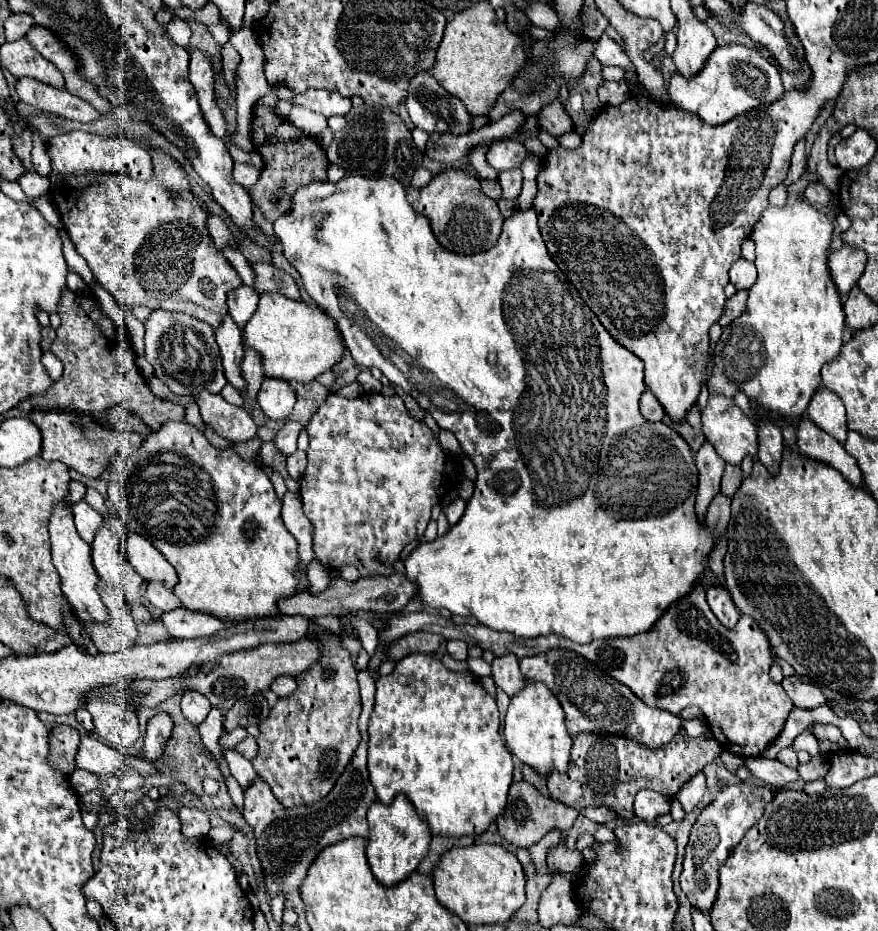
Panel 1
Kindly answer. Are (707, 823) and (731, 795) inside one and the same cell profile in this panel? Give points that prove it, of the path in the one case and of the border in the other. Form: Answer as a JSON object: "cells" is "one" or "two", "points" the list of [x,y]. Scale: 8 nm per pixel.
{"cells":"one","points":[[718,809]]}

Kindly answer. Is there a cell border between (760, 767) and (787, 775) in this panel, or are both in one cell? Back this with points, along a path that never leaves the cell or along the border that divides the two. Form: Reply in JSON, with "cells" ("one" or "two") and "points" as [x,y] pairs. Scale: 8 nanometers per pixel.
{"cells":"one","points":[[777,769]]}

